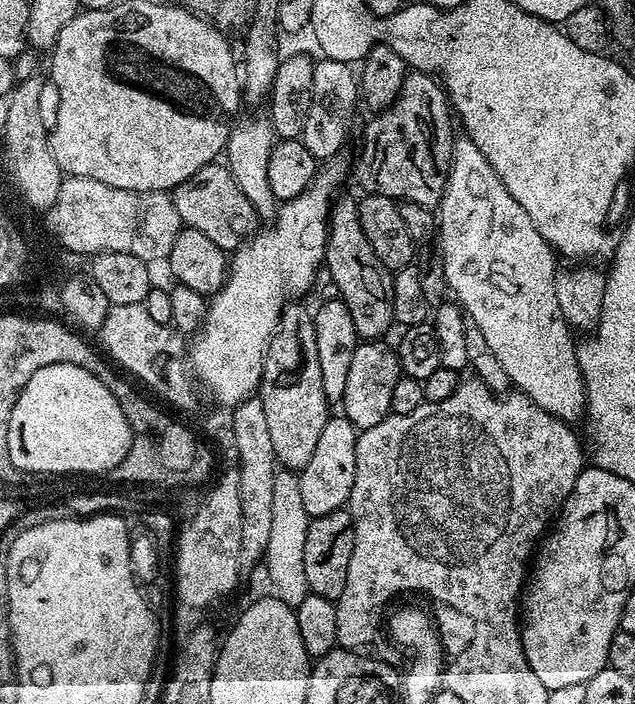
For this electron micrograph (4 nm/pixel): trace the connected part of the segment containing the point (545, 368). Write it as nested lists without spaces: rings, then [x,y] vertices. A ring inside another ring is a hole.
[[[467,138],[457,139],[452,145],[452,161],[448,163],[448,180],[444,183],[444,196],[438,205],[439,238],[440,252],[444,255],[444,280],[448,283],[449,290],[456,295],[454,297],[455,303],[464,310],[467,319],[476,324],[478,330],[482,330],[482,338],[486,338],[486,346],[490,346],[490,350],[494,354],[494,358],[498,358],[502,370],[506,370],[509,385],[515,391],[528,396],[538,406],[542,406],[542,410],[554,414],[554,418],[563,420],[569,426],[575,425],[575,420],[583,421],[585,419],[585,388],[583,376],[579,370],[578,344],[577,341],[572,341],[573,333],[567,322],[564,321],[555,294],[555,278],[558,275],[557,253],[552,251],[546,238],[542,238],[542,234],[538,234],[538,230],[534,230],[534,222],[530,222],[526,210],[522,210],[522,206],[518,206],[518,202],[514,202],[514,198],[510,198],[510,190],[506,190],[506,186],[502,186],[498,174],[492,169],[490,162],[486,162],[482,150],[478,150],[478,146],[474,146],[474,142]]]

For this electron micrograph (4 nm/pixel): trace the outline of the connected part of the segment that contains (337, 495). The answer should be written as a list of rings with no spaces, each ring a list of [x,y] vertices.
[[[342,414],[329,415],[326,426],[322,426],[322,434],[314,445],[314,454],[310,462],[299,469],[300,489],[302,490],[302,507],[306,509],[309,518],[330,514],[334,510],[344,508],[350,498],[350,490],[354,490],[354,470],[356,469],[356,438],[358,429]]]

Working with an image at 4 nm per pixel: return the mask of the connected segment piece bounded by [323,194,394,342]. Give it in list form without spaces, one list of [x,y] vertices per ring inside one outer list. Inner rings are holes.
[[[343,194],[337,195],[332,201],[332,210],[328,213],[328,241],[324,251],[323,267],[328,268],[327,279],[337,284],[340,291],[339,300],[350,310],[350,318],[354,322],[357,337],[364,342],[376,342],[394,328],[394,286],[393,273],[380,261],[378,254],[366,242],[366,234],[362,234],[362,226],[358,222],[358,203]]]

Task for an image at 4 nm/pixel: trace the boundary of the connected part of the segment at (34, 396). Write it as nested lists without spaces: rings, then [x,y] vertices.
[[[73,364],[42,366],[42,370],[26,382],[18,402],[14,402],[9,424],[11,460],[24,464],[24,468],[84,468],[108,474],[122,462],[122,458],[126,458],[126,450],[130,450],[132,441],[132,426],[122,406],[118,406],[118,398],[114,398],[90,370],[82,370],[82,366]]]

